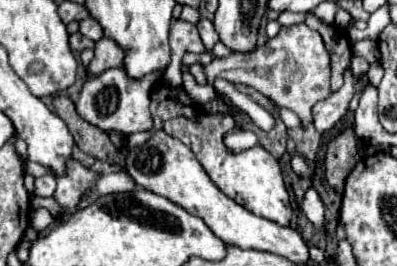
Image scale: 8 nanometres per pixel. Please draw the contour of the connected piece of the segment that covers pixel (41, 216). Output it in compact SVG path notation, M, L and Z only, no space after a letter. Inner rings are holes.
M39 208L39 210L35 210L31 224L33 224L35 232L43 232L47 226L51 226L51 222L53 222L53 220L55 220L55 218L51 216L51 212L49 212L49 210Z

